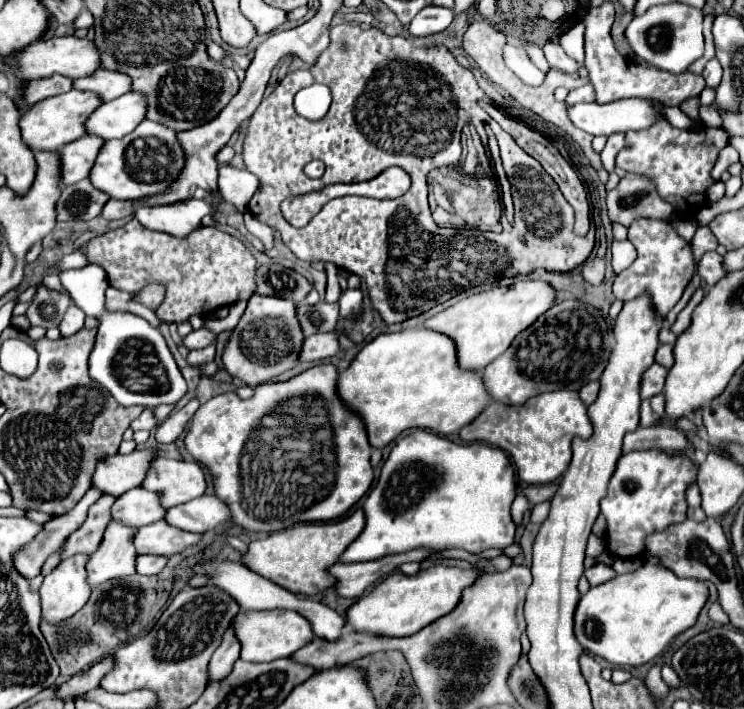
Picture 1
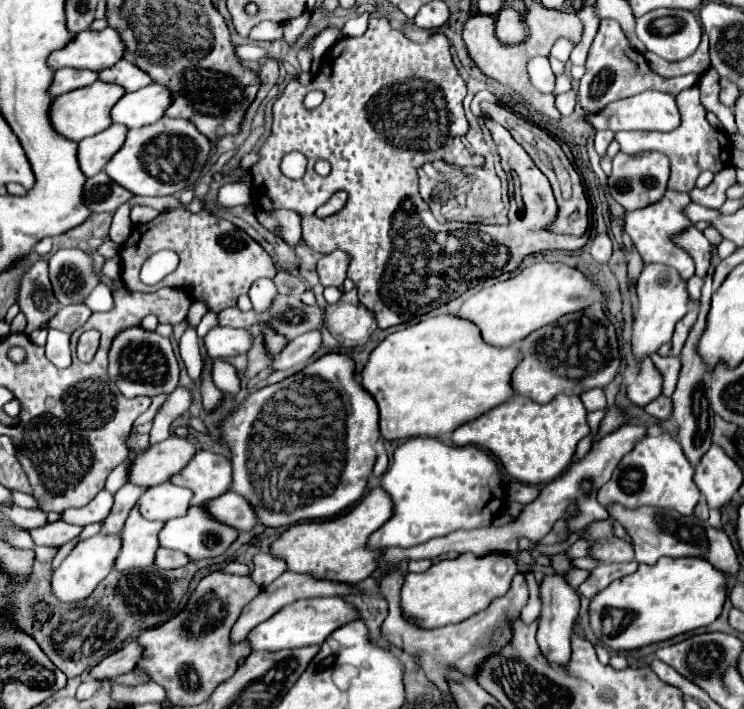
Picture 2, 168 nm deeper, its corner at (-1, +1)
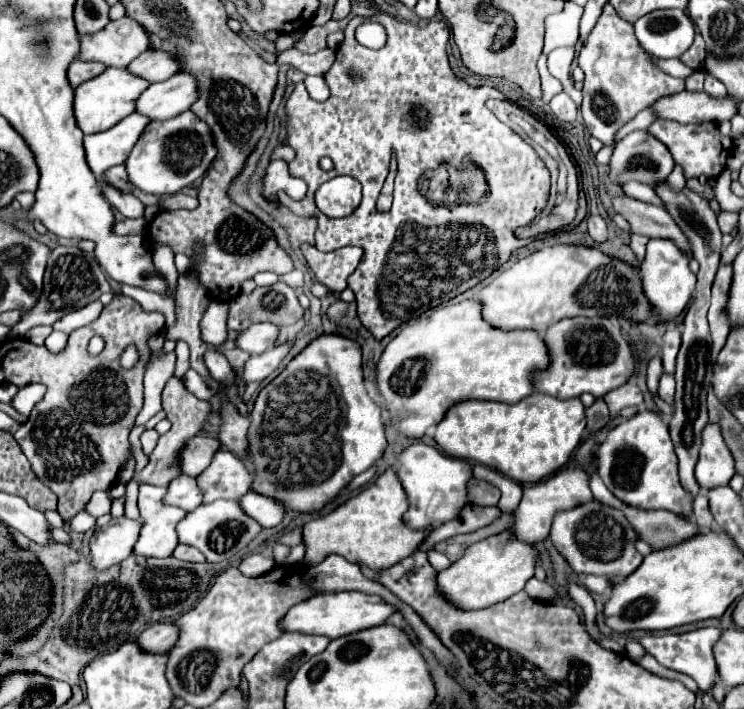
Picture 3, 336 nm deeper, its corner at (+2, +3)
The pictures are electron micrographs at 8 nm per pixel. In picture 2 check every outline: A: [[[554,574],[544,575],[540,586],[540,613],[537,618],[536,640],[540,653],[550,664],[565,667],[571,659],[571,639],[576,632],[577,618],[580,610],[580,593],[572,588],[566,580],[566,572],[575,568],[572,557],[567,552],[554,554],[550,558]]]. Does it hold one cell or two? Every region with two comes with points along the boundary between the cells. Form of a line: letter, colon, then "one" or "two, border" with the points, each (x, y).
A: one

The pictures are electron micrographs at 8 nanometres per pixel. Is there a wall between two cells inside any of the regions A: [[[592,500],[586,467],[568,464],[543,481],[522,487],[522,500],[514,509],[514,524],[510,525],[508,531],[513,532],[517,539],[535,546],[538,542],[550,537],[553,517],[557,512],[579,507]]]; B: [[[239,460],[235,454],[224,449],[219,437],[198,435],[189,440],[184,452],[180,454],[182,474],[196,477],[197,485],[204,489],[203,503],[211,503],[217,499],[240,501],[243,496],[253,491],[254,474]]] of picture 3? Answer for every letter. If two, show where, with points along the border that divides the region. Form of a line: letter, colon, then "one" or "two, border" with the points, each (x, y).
A: one
B: two, border (222, 448), (213, 456), (211, 463), (196, 477)

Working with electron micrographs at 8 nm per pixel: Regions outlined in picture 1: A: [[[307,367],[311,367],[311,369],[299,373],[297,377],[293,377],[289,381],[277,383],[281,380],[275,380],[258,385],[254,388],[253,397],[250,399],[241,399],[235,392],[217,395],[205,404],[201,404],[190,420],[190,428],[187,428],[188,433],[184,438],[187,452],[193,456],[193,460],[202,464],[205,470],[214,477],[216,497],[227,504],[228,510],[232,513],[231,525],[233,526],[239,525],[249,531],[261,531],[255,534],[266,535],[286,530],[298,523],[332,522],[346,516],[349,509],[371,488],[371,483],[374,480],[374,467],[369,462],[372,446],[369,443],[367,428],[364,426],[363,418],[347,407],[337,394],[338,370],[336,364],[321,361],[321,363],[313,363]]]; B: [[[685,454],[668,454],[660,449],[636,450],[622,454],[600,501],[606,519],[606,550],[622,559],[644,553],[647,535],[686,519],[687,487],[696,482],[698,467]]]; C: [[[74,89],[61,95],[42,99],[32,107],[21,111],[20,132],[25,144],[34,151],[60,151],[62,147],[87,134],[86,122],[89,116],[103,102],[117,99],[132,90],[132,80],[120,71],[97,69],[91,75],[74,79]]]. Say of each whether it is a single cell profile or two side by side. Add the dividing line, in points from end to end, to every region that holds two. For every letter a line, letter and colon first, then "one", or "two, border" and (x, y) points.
A: one
B: one
C: two, border (74, 89), (91, 90), (104, 101)

